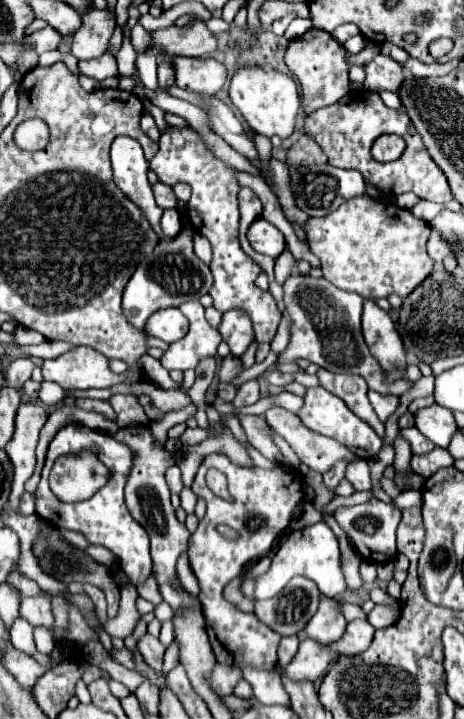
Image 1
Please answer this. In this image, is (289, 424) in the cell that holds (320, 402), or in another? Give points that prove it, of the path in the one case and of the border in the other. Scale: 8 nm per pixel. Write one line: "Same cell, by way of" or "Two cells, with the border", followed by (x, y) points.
Two cells, with the border (298, 413), (299, 418), (306, 427), (323, 436), (334, 438), (339, 444), (343, 444), (351, 452), (354, 452), (356, 457)

